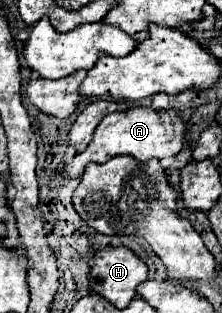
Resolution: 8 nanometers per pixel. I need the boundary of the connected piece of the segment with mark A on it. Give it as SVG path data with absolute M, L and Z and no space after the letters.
M138 106L124 112L112 112L98 124L90 146L86 146L84 152L78 152L74 160L70 164L64 164L56 174L60 178L78 178L84 172L86 164L90 162L102 164L116 154L128 154L140 162L146 162L150 158L162 160L168 156L176 156L182 148L182 140L184 140L184 124L182 124L182 118L174 110L158 112L152 108Z

